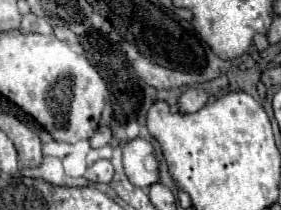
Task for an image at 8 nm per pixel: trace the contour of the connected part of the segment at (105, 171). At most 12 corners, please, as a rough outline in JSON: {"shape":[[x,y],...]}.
{"shape":[[97,160],[87,168],[85,178],[93,184],[111,182],[113,164]]}

